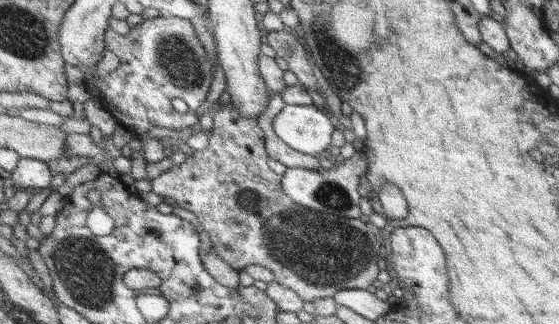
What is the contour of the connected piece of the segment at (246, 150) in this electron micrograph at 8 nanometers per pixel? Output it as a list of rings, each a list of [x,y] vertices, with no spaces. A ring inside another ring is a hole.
[[[228,103],[222,109],[212,115],[213,128],[209,133],[209,144],[204,150],[193,151],[185,162],[176,164],[170,171],[159,175],[150,181],[152,191],[160,196],[171,197],[178,206],[191,211],[197,216],[199,223],[203,229],[208,233],[212,247],[218,250],[218,253],[224,258],[226,263],[229,263],[240,271],[248,268],[249,265],[264,266],[274,273],[275,282],[284,285],[287,289],[298,293],[304,302],[313,303],[316,299],[324,299],[334,297],[338,292],[344,289],[364,289],[376,284],[378,273],[380,273],[380,265],[378,265],[378,257],[382,251],[382,241],[376,237],[374,227],[366,227],[361,220],[358,219],[356,225],[350,223],[350,219],[336,219],[333,214],[323,214],[310,208],[305,208],[304,205],[298,205],[283,188],[283,176],[276,173],[270,166],[270,158],[266,155],[266,147],[264,147],[264,131],[258,126],[256,122],[257,117],[242,117],[240,112],[233,106],[233,103]]]

